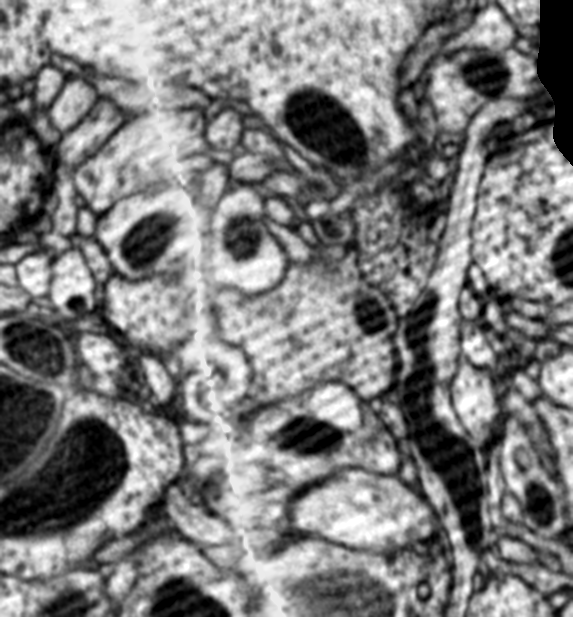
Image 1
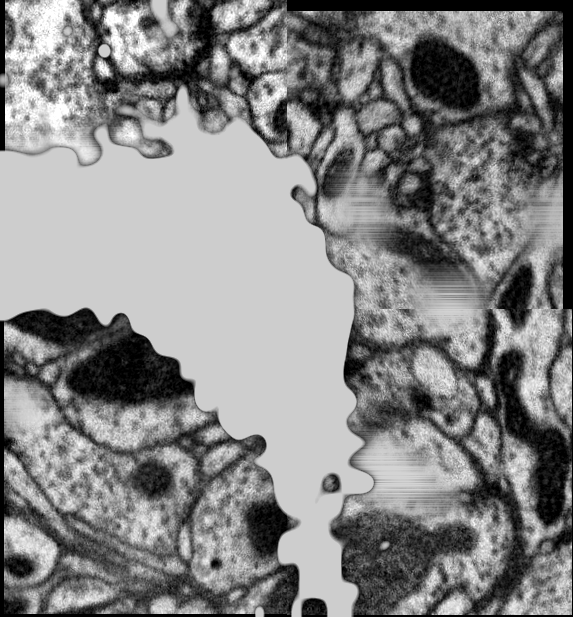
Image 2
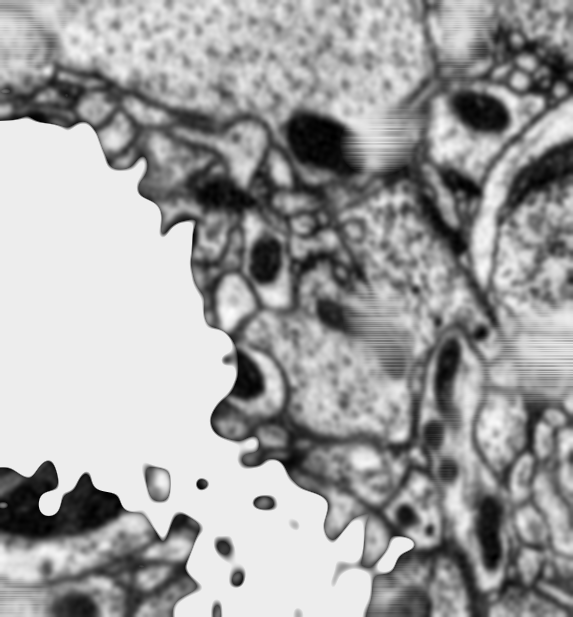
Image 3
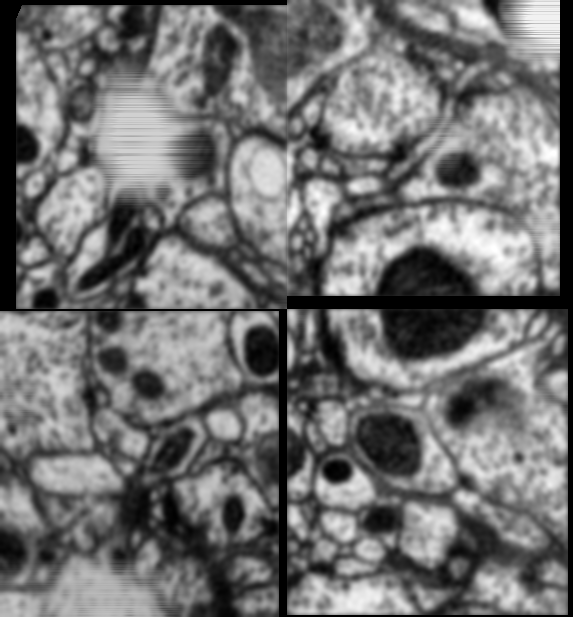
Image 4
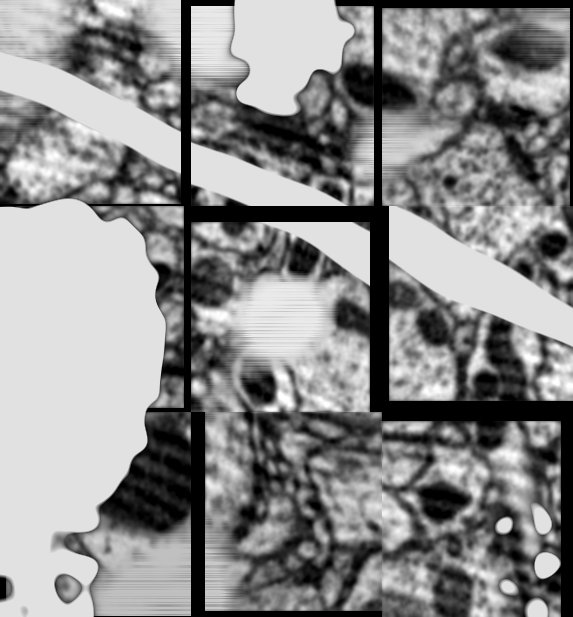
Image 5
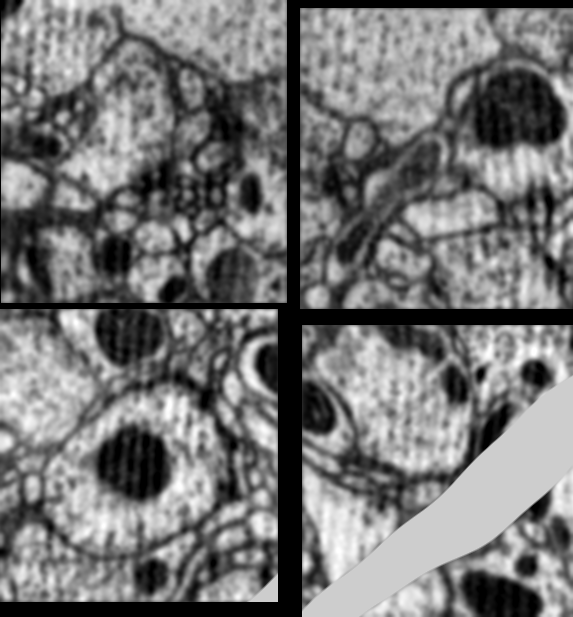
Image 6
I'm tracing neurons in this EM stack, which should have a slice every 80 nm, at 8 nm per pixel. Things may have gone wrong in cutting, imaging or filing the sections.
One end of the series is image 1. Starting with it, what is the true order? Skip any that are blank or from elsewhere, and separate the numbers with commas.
1, 2, 3, 5, 4, 6

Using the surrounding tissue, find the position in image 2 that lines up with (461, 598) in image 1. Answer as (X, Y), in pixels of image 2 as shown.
(522, 559)

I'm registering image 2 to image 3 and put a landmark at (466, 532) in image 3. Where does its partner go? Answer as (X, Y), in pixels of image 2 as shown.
(528, 480)

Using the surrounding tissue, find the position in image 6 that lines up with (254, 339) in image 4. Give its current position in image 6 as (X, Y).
(326, 417)

